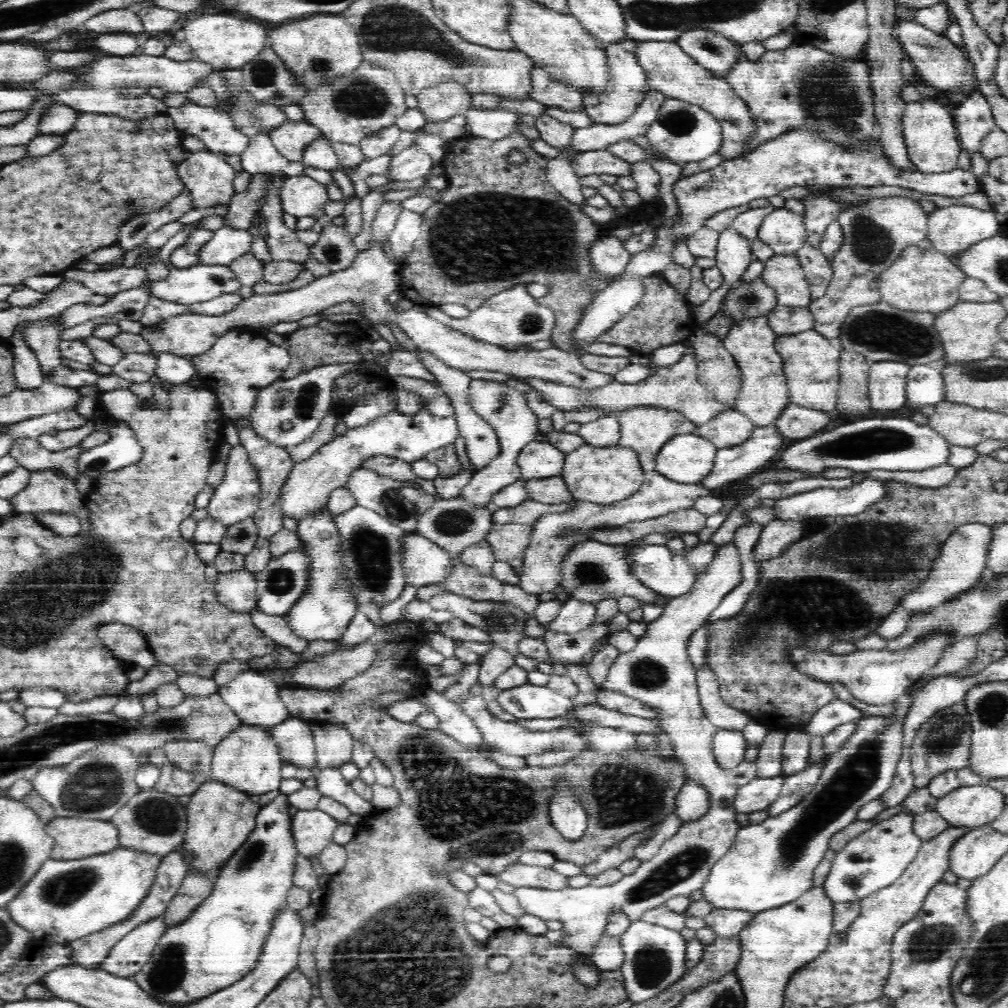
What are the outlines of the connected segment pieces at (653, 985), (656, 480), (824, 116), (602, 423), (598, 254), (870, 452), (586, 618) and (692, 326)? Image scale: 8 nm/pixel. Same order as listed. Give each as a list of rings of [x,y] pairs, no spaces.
[[[638,919],[630,923],[628,928],[619,936],[624,962],[619,966],[628,999],[633,1003],[648,1000],[672,986],[687,971],[686,947],[680,930],[672,930],[658,924],[652,924]]]
[[[658,471],[645,473],[642,486],[628,498],[620,502],[598,503],[587,499],[576,499],[573,506],[564,511],[546,511],[533,524],[530,546],[523,555],[523,564],[519,573],[519,587],[530,594],[542,594],[557,590],[562,582],[562,562],[571,556],[579,546],[594,540],[594,532],[604,528],[622,528],[630,523],[647,521],[689,509],[702,496],[712,496],[709,488],[700,484],[685,485],[670,480]]]
[[[792,44],[784,50],[766,51],[756,62],[750,61],[744,53],[739,58],[739,64],[725,78],[732,90],[748,105],[749,116],[752,116],[753,120],[753,130],[739,156],[752,152],[760,144],[774,140],[783,132],[797,128],[818,131],[826,141],[844,145],[844,149],[860,143],[869,143],[878,133],[873,109],[872,70],[866,60],[852,60],[842,54],[825,51],[822,47],[800,44]]]
[[[616,414],[606,415],[582,424],[577,433],[590,445],[608,447],[619,442],[620,425]]]
[[[608,235],[599,238],[591,248],[590,257],[600,275],[612,276],[621,274],[630,262],[630,254],[618,237]]]
[[[864,418],[858,422],[841,424],[818,436],[795,440],[778,455],[781,468],[818,474],[825,468],[850,468],[853,472],[878,472],[879,470],[926,470],[948,465],[950,444],[933,432],[930,425],[920,425],[911,418]]]
[[[568,599],[562,605],[558,616],[548,623],[547,630],[566,634],[580,632],[594,622],[594,616],[596,616],[594,602],[587,602],[586,599]]]
[[[660,276],[642,278],[641,302],[629,314],[617,320],[608,331],[602,332],[596,342],[620,345],[633,353],[651,354],[662,346],[689,341],[700,324],[693,318],[692,307],[685,294],[676,291]]]

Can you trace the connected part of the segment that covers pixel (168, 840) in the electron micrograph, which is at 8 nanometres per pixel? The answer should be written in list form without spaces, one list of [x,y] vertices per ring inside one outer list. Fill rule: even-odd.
[[[145,789],[121,807],[110,822],[119,832],[120,847],[134,847],[136,850],[166,856],[169,852],[179,850],[184,842],[187,809],[174,795]]]

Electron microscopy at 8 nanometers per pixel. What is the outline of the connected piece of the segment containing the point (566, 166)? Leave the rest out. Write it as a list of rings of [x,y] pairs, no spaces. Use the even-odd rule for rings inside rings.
[[[558,156],[556,159],[547,159],[546,180],[566,200],[578,204],[585,200],[582,195],[583,185],[567,158]]]

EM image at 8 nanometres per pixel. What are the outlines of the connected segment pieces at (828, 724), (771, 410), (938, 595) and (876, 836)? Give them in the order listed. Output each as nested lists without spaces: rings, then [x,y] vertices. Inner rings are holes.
[[[836,699],[824,704],[814,716],[801,727],[809,736],[824,736],[842,724],[860,719],[861,710],[854,708],[849,702]]]
[[[767,315],[740,323],[732,327],[723,340],[724,347],[734,357],[741,374],[734,409],[742,412],[755,426],[772,425],[783,416],[784,410],[790,404],[788,385],[783,371],[784,359],[775,348],[778,336],[771,328]]]
[[[966,523],[956,528],[956,532],[953,532],[946,540],[940,556],[932,562],[930,574],[926,576],[924,582],[914,592],[910,592],[902,598],[900,606],[882,620],[875,633],[888,641],[896,640],[908,628],[908,620],[910,620],[912,613],[932,609],[949,597],[954,597],[958,592],[966,591],[976,584],[986,568],[986,556],[988,556],[991,540],[991,526]]]
[[[902,810],[847,842],[832,860],[823,886],[826,896],[834,903],[860,901],[896,882],[920,852],[923,843],[913,832],[914,818],[912,812]]]

